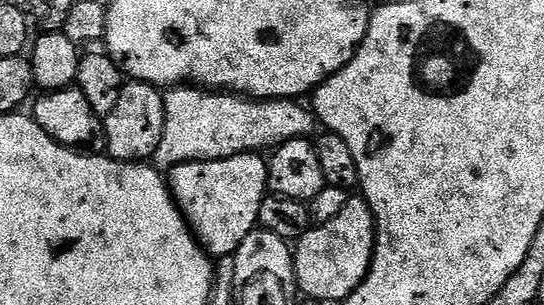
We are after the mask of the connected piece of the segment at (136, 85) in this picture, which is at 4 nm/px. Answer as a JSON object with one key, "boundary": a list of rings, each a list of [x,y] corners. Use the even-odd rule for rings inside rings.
{"boundary":[[[140,80],[125,83],[118,103],[109,116],[103,117],[105,144],[107,155],[113,160],[138,164],[153,159],[158,150],[158,142],[162,142],[162,130],[166,130],[166,106],[164,92],[155,84],[144,84]]]}

